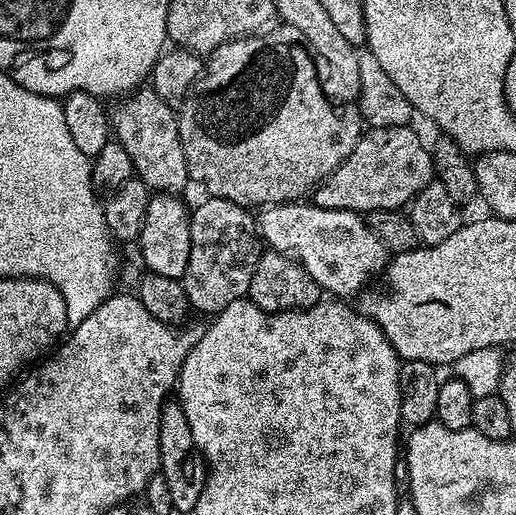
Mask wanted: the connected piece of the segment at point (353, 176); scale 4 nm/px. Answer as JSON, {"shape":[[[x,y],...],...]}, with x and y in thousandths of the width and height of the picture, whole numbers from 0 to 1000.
{"shape":[[[798,243],[773,247],[727,247],[715,249],[702,258],[700,270],[688,280],[680,303],[641,334],[630,351],[605,371],[605,398],[628,408],[688,408],[713,412],[719,408],[777,408],[791,402],[800,384],[828,357],[841,351],[839,301],[833,285],[816,278],[816,268],[798,252]]]}

